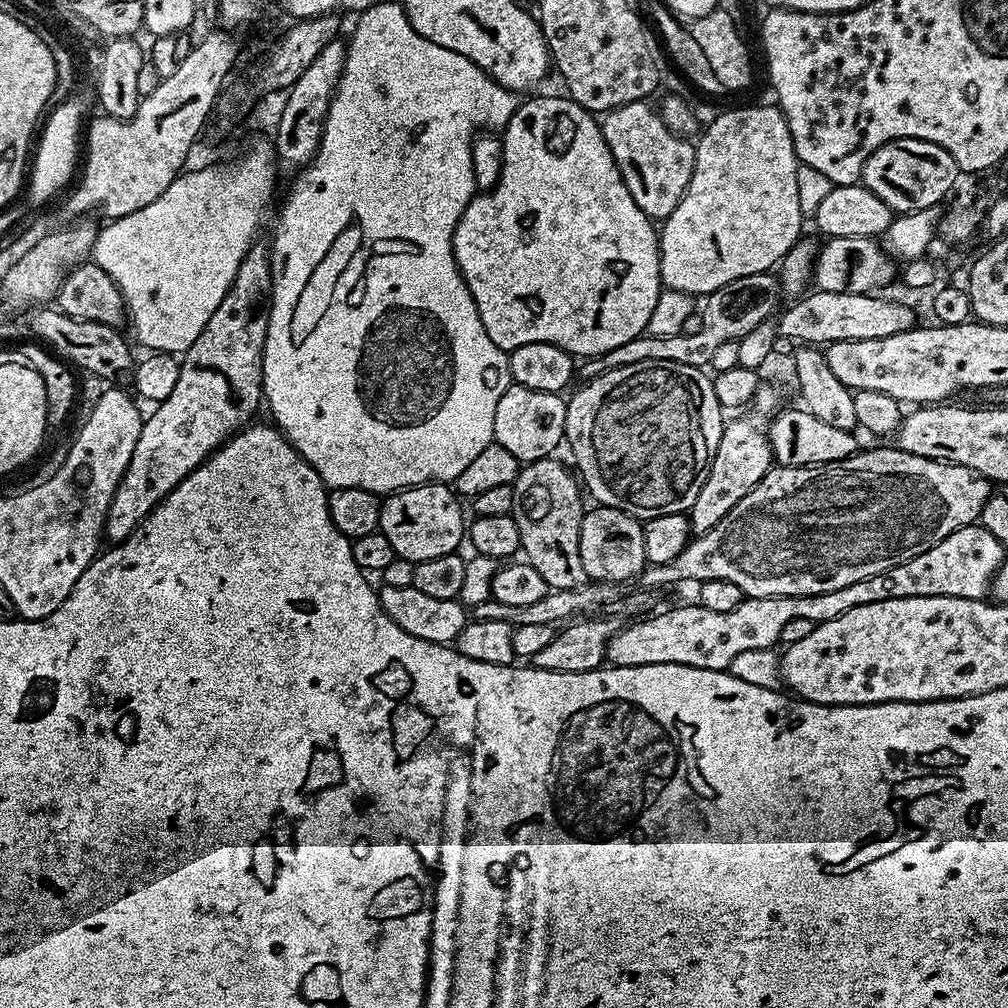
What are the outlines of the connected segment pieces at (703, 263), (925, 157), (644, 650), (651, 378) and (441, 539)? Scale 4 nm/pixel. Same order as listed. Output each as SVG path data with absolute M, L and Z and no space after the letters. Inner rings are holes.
M777 105L726 110L703 127L699 138L695 143L695 166L690 185L682 202L663 221L658 236L663 287L691 296L707 296L737 278L771 271L801 239L804 223L797 182L799 160L789 124Z
M902 138L884 144L878 150L874 150L874 154L870 154L870 158L866 158L862 183L865 188L878 194L878 198L882 198L882 202L886 202L886 206L890 206L893 213L903 214L917 212L923 208L935 209L936 203L951 190L956 176L958 177L958 169L954 158L950 154L946 154L946 150L942 150L942 146L918 138Z
M978 522L967 524L954 530L954 534L942 538L938 546L930 546L930 550L882 574L874 574L850 586L842 586L842 590L830 590L817 596L754 596L744 599L741 604L734 606L734 610L725 612L706 610L698 602L692 602L685 608L672 608L657 616L637 619L629 623L632 624L629 628L621 627L612 635L606 660L617 668L685 664L691 668L722 672L731 669L738 654L763 648L775 649L780 644L783 628L794 618L810 618L817 622L829 620L838 618L838 614L846 614L846 610L854 610L854 606L886 602L890 598L953 596L971 600L985 599L989 595L992 579L1005 562L1006 550L998 538L994 538L994 534L990 534L990 530Z
M648 360L644 364L618 366L614 370L606 370L606 374L600 374L598 378L587 380L579 386L581 388L572 397L569 395L566 400L568 409L566 410L564 438L566 448L572 451L572 456L576 459L574 468L586 489L587 495L589 497L592 495L596 499L597 505L605 508L617 508L625 512L627 516L634 516L641 522L653 520L662 514L687 513L691 510L694 506L694 498L698 498L698 493L702 491L702 486L706 482L726 423L725 409L720 407L718 394L714 394L712 376L703 368L682 366L678 362L650 362Z
M429 482L415 484L413 488L402 488L393 492L381 503L379 532L390 538L390 546L394 546L397 557L401 560L418 561L426 558L442 558L442 554L450 554L457 551L466 536L466 519L460 509L461 501L457 493L447 483Z

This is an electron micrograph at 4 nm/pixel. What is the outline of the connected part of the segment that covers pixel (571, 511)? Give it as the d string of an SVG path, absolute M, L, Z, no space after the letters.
M556 458L535 460L533 464L521 467L512 485L514 506L510 515L520 531L523 559L534 566L542 578L546 578L552 590L574 590L590 580L586 566L582 566L580 549L580 531L586 511L585 497L573 469L569 465L568 468L559 464Z

